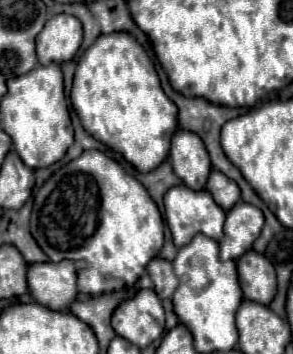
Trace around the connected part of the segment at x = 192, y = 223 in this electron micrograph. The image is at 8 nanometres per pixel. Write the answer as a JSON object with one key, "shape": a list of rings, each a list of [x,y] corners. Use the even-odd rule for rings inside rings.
{"shape":[[[175,185],[165,193],[163,201],[165,201],[165,221],[171,229],[173,243],[177,249],[187,245],[193,239],[193,235],[197,235],[197,233],[203,233],[215,241],[219,241],[223,237],[225,211],[211,199],[209,191],[193,191],[187,185]]]}

